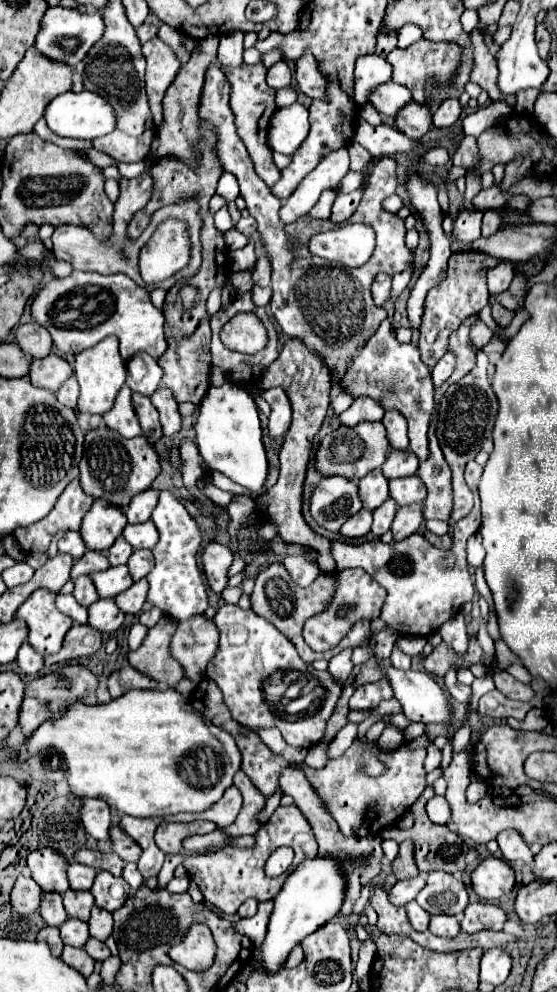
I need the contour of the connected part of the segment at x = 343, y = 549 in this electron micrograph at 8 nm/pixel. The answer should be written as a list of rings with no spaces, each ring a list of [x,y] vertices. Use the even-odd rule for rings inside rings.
[[[475,502],[469,516],[453,524],[453,548],[449,554],[437,550],[421,534],[413,534],[401,542],[391,544],[383,544],[381,540],[367,540],[358,545],[332,541],[331,554],[338,571],[363,568],[383,588],[387,588],[388,595],[380,616],[387,622],[387,626],[397,628],[399,634],[431,636],[439,630],[443,622],[453,618],[465,602],[473,598],[475,584],[469,576],[465,560],[465,544],[467,538],[479,530],[479,526],[481,526],[481,510]]]

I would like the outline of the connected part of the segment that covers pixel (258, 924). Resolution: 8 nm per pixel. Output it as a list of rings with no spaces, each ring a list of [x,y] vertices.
[[[267,900],[267,902],[261,902],[259,904],[259,910],[253,918],[247,918],[247,920],[235,920],[233,922],[233,928],[237,932],[241,932],[243,936],[249,936],[249,940],[257,946],[261,944],[261,940],[265,940],[265,928],[267,928],[267,920],[271,916],[271,910],[273,910],[273,902]]]

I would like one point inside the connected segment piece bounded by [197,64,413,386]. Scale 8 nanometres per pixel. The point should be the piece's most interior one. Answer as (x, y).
(330, 309)

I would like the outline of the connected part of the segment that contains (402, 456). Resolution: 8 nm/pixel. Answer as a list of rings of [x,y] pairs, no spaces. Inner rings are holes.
[[[391,450],[387,454],[387,460],[385,460],[381,470],[391,480],[391,478],[403,478],[403,476],[415,474],[417,466],[419,466],[419,460],[417,460],[417,456],[413,456],[413,452],[409,452],[409,450],[405,450],[405,452]]]

